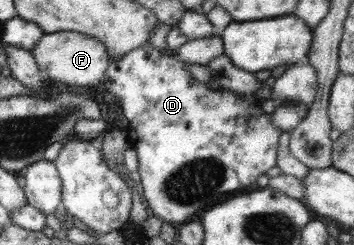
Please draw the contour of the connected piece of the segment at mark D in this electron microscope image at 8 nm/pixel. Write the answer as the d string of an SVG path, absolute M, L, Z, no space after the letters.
M150 43L142 45L140 49L130 51L126 53L124 57L111 61L107 67L105 78L103 79L104 87L110 91L112 96L116 97L116 103L120 105L122 110L122 116L128 120L127 135L134 150L138 154L138 173L140 174L140 181L142 184L142 195L148 203L149 210L152 211L154 217L162 219L164 222L168 222L174 227L182 224L186 224L190 221L190 217L198 211L209 211L210 207L222 203L228 199L228 195L237 195L243 193L257 182L258 177L266 174L272 169L276 169L277 162L277 150L279 147L279 138L283 132L280 128L272 124L270 115L266 114L257 105L251 105L245 99L244 94L236 94L229 90L221 89L209 89L206 84L195 81L188 73L189 64L176 58L174 52L164 53L160 49L152 46Z

